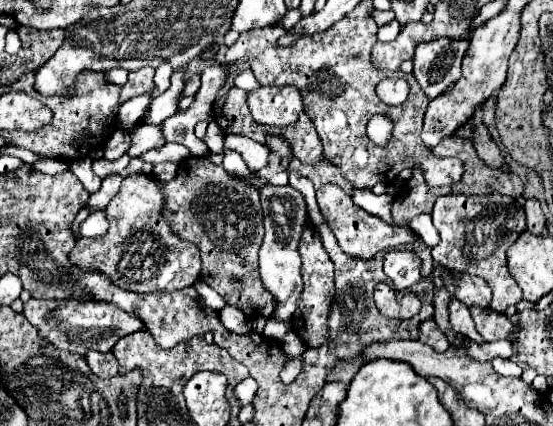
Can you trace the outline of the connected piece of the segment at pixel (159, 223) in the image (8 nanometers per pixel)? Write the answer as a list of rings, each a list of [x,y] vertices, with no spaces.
[[[129,175],[123,179],[119,193],[107,205],[109,231],[95,239],[77,239],[69,261],[83,271],[99,271],[111,279],[113,285],[135,291],[179,291],[195,285],[201,273],[201,259],[197,245],[175,237],[167,221],[161,219],[163,195],[153,177]]]

